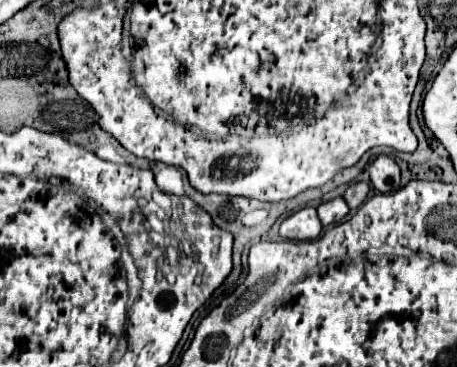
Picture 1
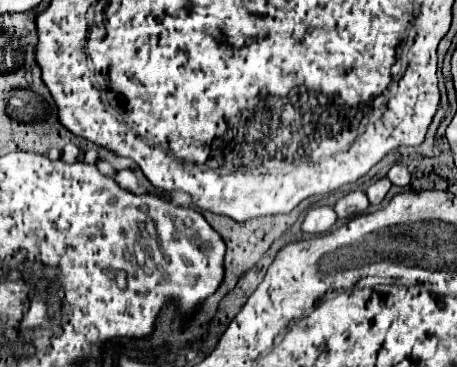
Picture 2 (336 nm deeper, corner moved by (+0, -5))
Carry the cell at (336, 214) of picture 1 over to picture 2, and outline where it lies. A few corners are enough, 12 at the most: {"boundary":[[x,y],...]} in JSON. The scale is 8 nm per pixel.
{"boundary":[[362,190],[348,192],[336,202],[338,218],[348,220],[368,208]]}

